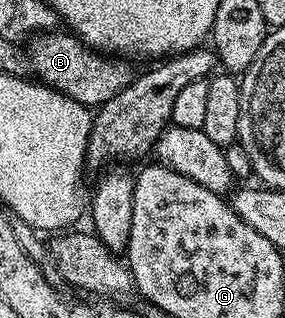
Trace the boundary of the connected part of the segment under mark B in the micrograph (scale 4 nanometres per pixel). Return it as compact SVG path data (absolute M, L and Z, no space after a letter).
M60 31L41 32L31 37L26 44L31 75L45 88L52 88L66 98L86 105L89 110L96 110L130 86L134 79L134 71L128 65L131 63L101 54L89 48L75 35Z

